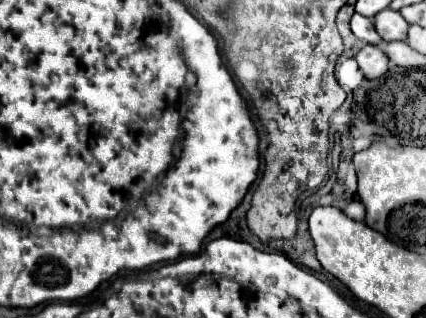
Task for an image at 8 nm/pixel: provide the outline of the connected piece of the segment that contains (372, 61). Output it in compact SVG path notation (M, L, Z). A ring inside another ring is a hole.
M365 45L357 55L355 61L359 65L359 69L363 71L365 79L377 79L381 75L387 73L389 69L389 59L385 57L385 53L377 47L377 45Z

